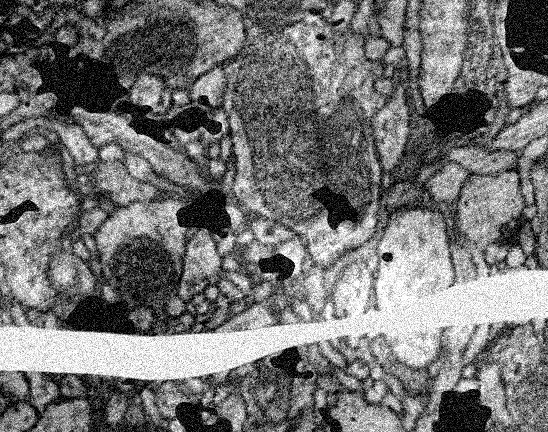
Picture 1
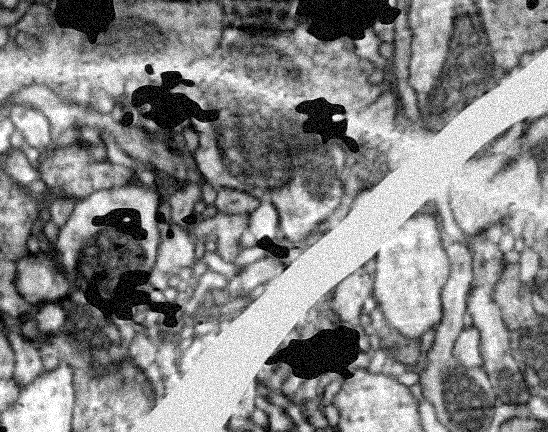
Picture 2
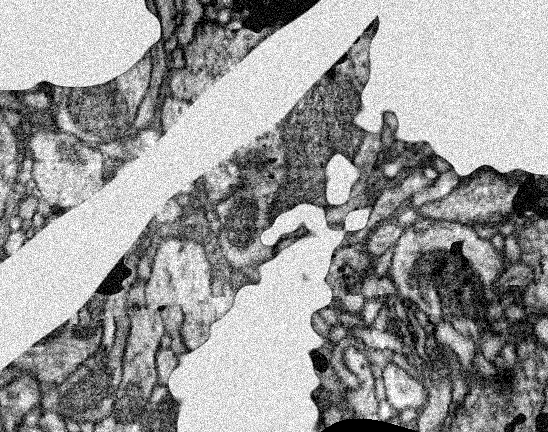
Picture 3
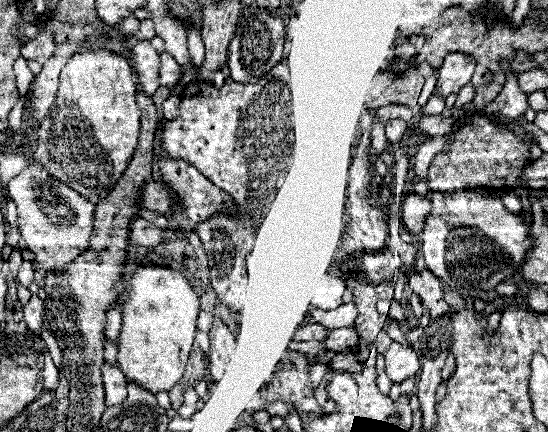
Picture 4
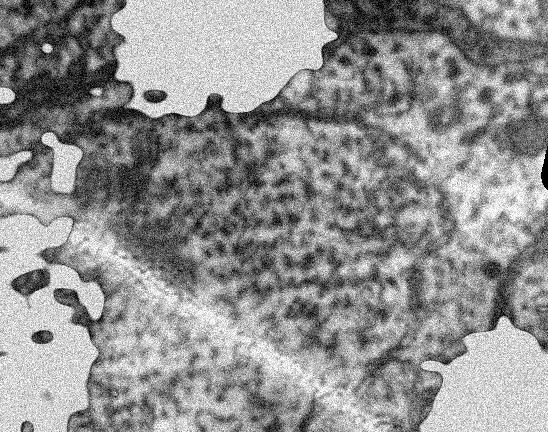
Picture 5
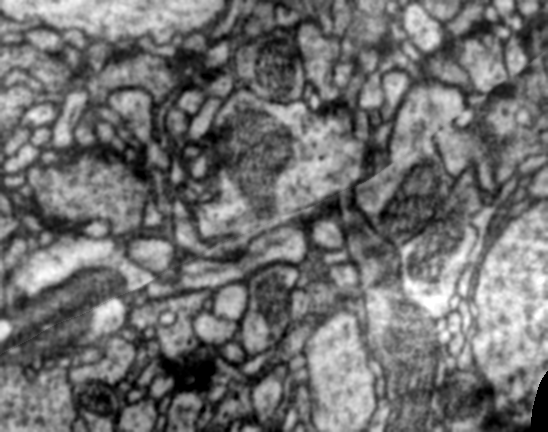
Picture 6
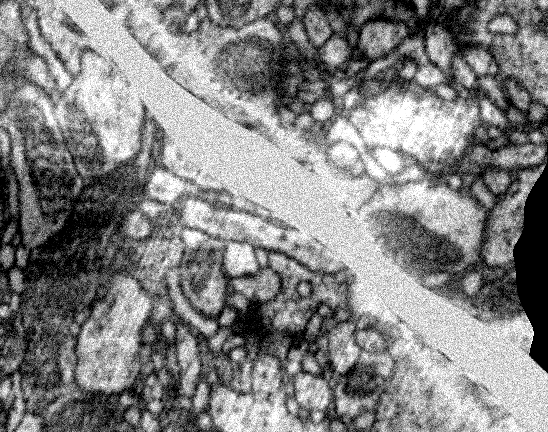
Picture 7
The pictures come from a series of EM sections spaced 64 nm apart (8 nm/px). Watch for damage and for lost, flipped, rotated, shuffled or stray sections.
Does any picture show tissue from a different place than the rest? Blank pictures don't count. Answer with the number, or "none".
5

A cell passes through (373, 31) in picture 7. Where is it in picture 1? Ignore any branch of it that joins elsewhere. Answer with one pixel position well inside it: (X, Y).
(145, 93)

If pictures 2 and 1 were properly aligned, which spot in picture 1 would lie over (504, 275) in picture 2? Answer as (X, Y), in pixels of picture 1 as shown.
(511, 334)

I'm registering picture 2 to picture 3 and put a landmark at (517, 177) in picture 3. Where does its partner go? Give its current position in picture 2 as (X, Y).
(41, 144)

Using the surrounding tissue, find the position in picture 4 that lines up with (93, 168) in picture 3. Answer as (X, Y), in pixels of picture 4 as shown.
(85, 222)

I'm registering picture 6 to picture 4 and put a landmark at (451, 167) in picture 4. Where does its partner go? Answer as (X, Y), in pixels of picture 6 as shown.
(116, 208)

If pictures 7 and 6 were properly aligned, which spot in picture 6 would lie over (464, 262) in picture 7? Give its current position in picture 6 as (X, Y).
(13, 310)

